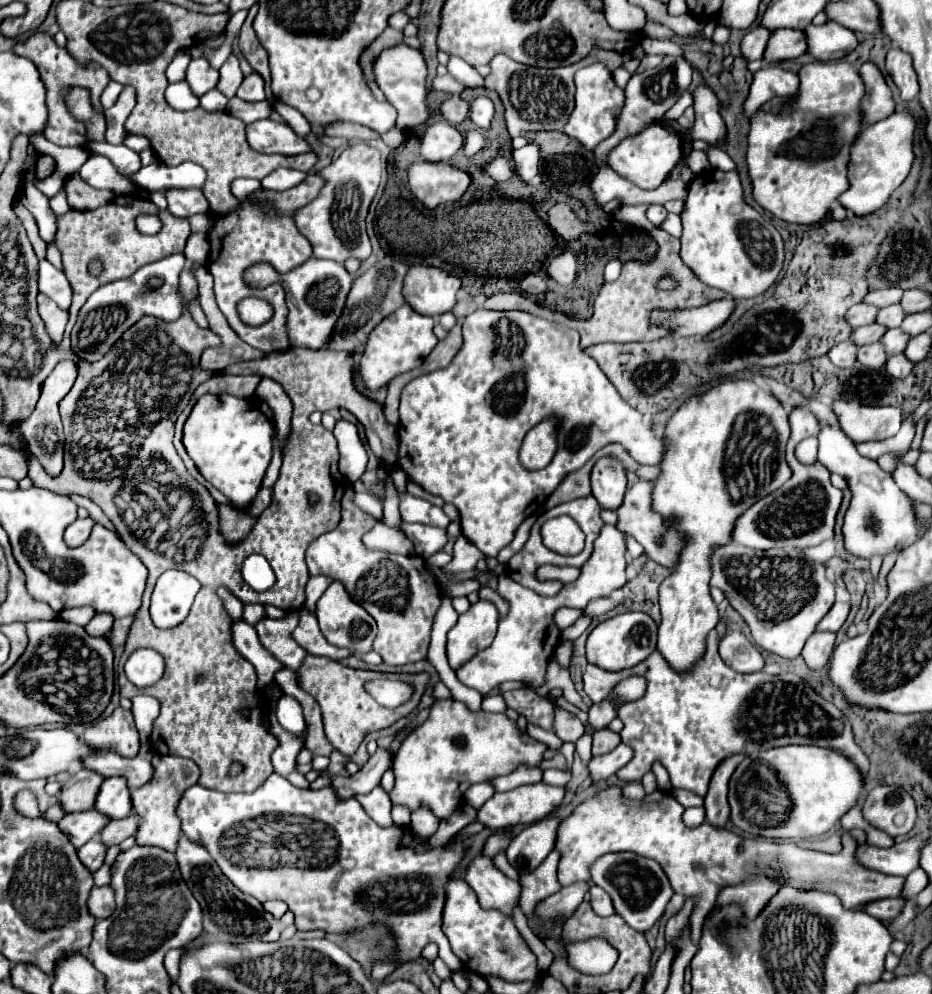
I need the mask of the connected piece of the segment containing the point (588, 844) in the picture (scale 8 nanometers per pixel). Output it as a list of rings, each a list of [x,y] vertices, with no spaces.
[[[617,785],[601,789],[593,797],[579,803],[573,813],[559,825],[555,849],[561,853],[557,871],[561,887],[573,885],[577,881],[589,881],[589,865],[599,855],[611,851],[633,851],[637,855],[647,855],[663,863],[663,869],[667,871],[675,893],[687,897],[699,891],[699,895],[703,895],[703,899],[699,899],[699,911],[695,911],[695,919],[691,919],[691,927],[695,927],[697,947],[699,935],[703,931],[703,921],[715,907],[719,893],[725,887],[743,883],[751,875],[771,877],[779,885],[835,893],[847,909],[855,909],[863,903],[869,903],[871,899],[901,897],[903,877],[891,877],[863,867],[855,857],[857,841],[851,837],[851,833],[843,837],[843,851],[829,855],[813,849],[803,849],[795,843],[779,845],[773,841],[743,839],[727,829],[707,827],[707,823],[689,829],[681,819],[683,811],[685,807],[671,793],[665,791],[655,791],[641,801],[633,801],[627,799]]]

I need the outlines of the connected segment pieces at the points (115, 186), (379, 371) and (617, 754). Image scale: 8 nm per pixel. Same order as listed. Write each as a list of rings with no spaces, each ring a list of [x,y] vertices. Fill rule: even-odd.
[[[89,155],[89,159],[79,169],[79,175],[83,181],[87,181],[91,187],[97,189],[109,189],[115,195],[127,195],[135,193],[135,185],[129,179],[123,179],[115,167],[111,167],[111,161],[101,155]]]
[[[407,303],[399,307],[395,313],[387,315],[369,335],[367,347],[361,355],[359,373],[363,379],[363,385],[369,391],[379,391],[381,387],[389,385],[389,381],[401,373],[417,369],[423,359],[433,351],[433,347],[439,343],[439,339],[433,333],[433,317],[423,317],[417,311],[413,311]]]
[[[621,743],[617,749],[613,749],[607,755],[593,755],[587,767],[593,775],[593,781],[599,781],[599,779],[607,779],[615,775],[617,769],[621,769],[631,757],[633,757],[633,749]]]

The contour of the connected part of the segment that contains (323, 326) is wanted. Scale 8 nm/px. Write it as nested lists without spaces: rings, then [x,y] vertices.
[[[307,259],[305,263],[297,265],[289,273],[281,275],[281,285],[287,293],[289,305],[289,339],[291,347],[307,347],[307,349],[321,349],[329,343],[329,337],[335,327],[335,319],[339,319],[343,311],[343,303],[347,299],[347,291],[351,289],[353,277],[347,269],[335,261],[327,259]]]

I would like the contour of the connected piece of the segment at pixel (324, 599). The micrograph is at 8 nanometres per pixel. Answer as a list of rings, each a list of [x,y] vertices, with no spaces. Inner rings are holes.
[[[333,581],[321,595],[321,599],[317,601],[317,619],[321,633],[329,643],[337,647],[353,647],[357,653],[367,653],[371,649],[371,643],[375,639],[375,619],[349,597],[343,583]]]

